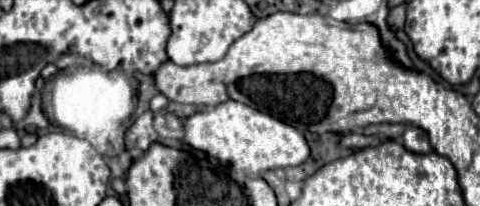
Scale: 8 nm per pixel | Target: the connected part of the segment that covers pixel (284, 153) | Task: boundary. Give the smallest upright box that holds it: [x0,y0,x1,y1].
[183,101,311,175]

